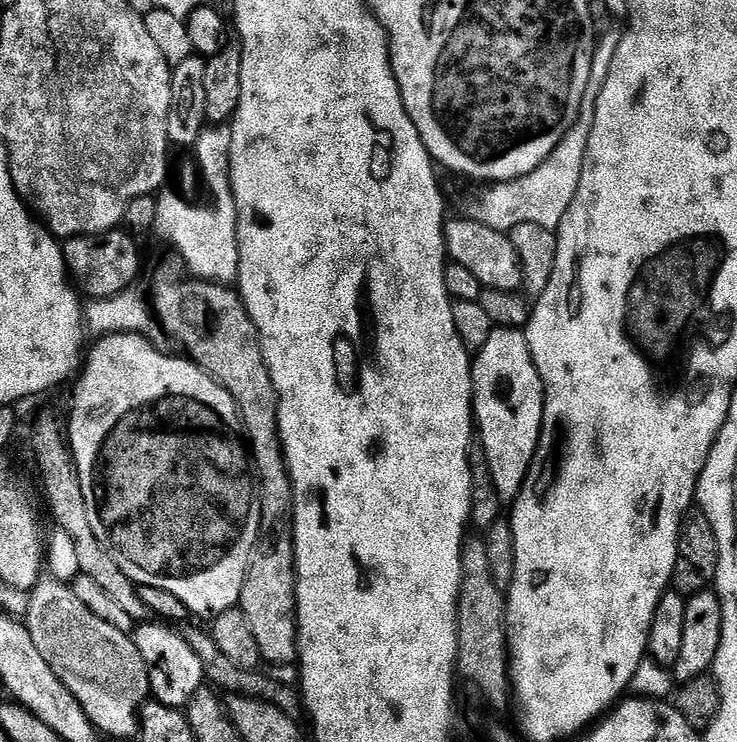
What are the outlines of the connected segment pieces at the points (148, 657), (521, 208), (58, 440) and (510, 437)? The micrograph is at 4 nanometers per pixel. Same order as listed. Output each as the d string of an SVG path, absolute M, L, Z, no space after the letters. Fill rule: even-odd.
M144 622L135 629L134 639L142 654L142 662L146 662L152 687L151 695L167 708L183 709L205 683L204 671L202 662L198 662L198 654L194 654L194 650L190 650L190 646L184 641L183 635L172 628L175 627L164 622Z
M608 36L599 41L596 46L596 53L592 55L592 69L590 70L590 82L586 86L586 94L582 94L582 106L578 118L574 122L574 126L570 126L570 130L562 138L562 142L550 154L550 158L546 158L546 162L542 162L540 168L536 168L528 176L523 176L517 180L508 180L505 184L492 184L485 190L481 196L476 196L468 204L467 219L477 220L486 226L490 226L499 232L511 233L513 228L522 226L523 224L533 224L534 226L542 226L543 228L559 229L562 218L566 214L566 210L570 210L570 202L574 202L574 194L578 194L578 182L582 178L582 166L586 158L586 146L590 142L590 130L594 126L594 114L598 106L598 94L602 94L602 86L606 82L606 74L612 65L612 59L616 53L617 37Z
M44 412L36 420L36 433L32 436L32 452L36 455L36 464L40 467L40 478L44 482L44 492L48 506L52 510L55 527L66 530L74 542L75 554L80 567L79 575L91 578L120 609L130 614L133 622L144 622L150 613L146 602L142 602L140 590L130 577L122 574L122 566L114 562L108 545L98 542L94 529L90 527L90 518L86 511L86 498L82 498L82 486L76 469L76 459L72 457L72 446L68 439L66 424L52 412Z
M493 327L486 346L475 353L472 362L472 411L478 429L478 441L485 448L486 458L489 459L494 486L502 501L514 502L526 482L532 459L536 456L544 421L544 383L534 366L528 337L521 329Z

